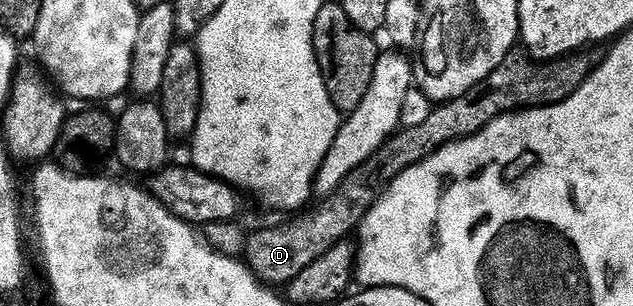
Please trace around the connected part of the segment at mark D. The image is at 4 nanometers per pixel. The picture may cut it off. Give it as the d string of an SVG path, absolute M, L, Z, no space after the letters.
M580 50L572 55L562 56L559 60L546 62L533 60L526 54L507 56L505 62L501 62L501 66L497 66L497 70L489 74L489 78L473 86L469 94L461 94L461 98L453 98L446 104L438 105L434 109L436 112L429 113L420 124L415 124L412 128L404 127L396 132L374 157L376 181L369 176L360 175L356 188L339 188L320 203L323 205L312 216L303 216L284 228L263 228L260 232L250 233L245 249L247 267L258 280L268 286L290 284L293 278L297 278L297 274L301 274L301 270L317 262L317 258L324 256L336 244L346 241L350 237L347 235L350 232L352 235L358 229L375 203L381 186L391 184L402 172L409 170L414 164L420 164L437 149L467 136L476 136L482 128L488 128L498 116L506 116L532 106L560 104L562 100L568 100L599 67L601 56L595 52L598 51Z

